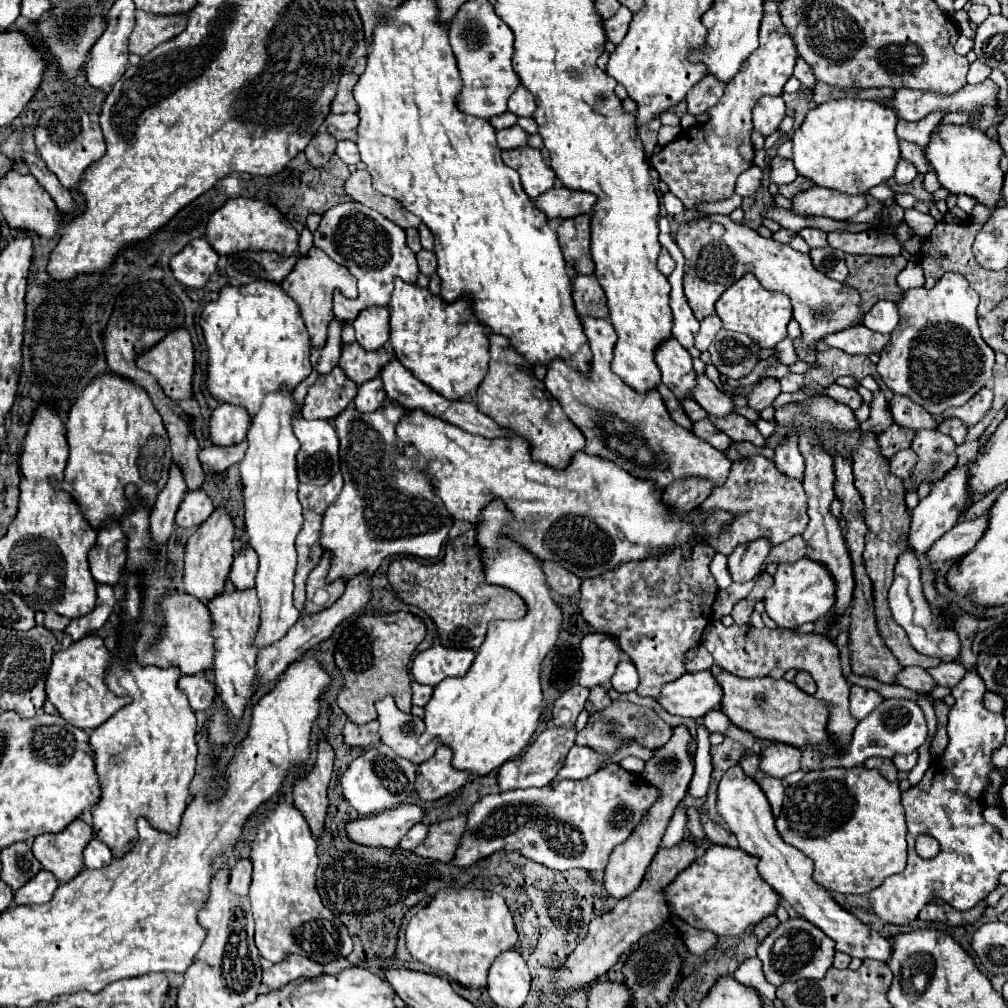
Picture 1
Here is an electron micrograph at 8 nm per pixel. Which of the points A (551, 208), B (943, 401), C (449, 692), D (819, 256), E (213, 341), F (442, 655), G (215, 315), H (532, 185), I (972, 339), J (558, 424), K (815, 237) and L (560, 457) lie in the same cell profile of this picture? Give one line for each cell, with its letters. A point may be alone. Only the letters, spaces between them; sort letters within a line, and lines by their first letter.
A
B I
C
D
E G
F
H
J L
K

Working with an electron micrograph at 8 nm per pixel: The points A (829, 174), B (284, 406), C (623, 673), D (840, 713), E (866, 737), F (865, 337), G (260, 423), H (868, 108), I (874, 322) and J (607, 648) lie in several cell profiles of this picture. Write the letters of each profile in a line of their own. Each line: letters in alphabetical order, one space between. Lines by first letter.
A H
B G
C
D
E
F
I
J

